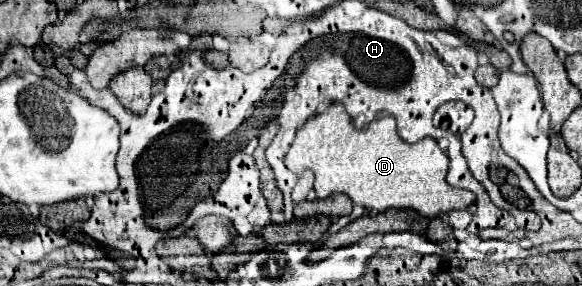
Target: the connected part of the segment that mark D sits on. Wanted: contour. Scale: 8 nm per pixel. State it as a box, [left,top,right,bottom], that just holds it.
[285,103,475,217]

